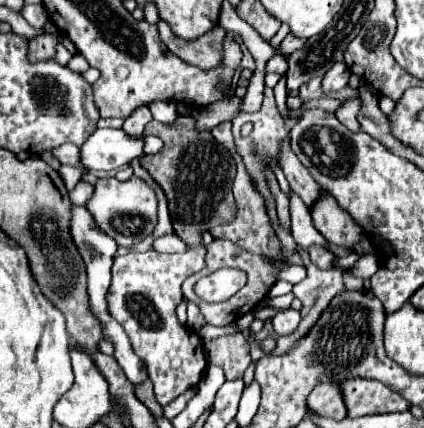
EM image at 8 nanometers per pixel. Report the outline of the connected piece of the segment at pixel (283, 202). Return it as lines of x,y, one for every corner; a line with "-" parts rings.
267,171
267,181
269,181
269,187
271,187
273,197
277,199
277,213
279,213
281,225
283,227
289,227
289,199
281,193
281,189
277,185
277,179
275,179
275,175
271,171

